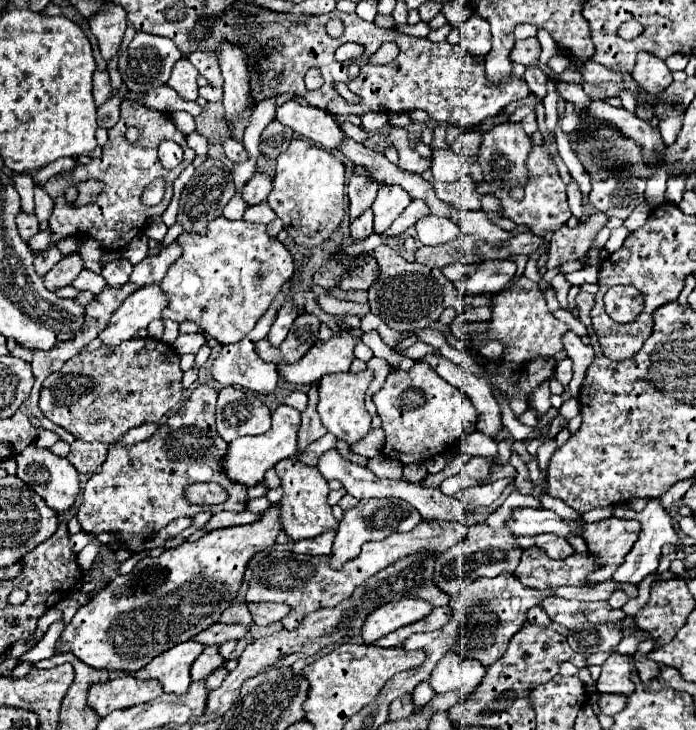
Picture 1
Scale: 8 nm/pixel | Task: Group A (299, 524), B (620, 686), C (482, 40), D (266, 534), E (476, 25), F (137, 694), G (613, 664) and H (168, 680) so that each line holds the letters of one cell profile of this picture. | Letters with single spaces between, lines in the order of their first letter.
A
B G
C E
D
F
H

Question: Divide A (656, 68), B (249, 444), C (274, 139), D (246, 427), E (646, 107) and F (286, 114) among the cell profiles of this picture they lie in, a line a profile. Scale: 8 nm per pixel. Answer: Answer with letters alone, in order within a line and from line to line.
A E
B
C
D
F

